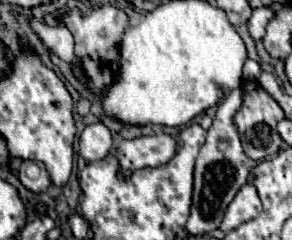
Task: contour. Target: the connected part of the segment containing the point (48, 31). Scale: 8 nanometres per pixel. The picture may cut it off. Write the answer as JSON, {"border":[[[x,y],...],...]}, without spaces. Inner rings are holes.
{"border":[[[35,17],[30,18],[31,27],[41,36],[43,44],[61,60],[73,62],[73,36],[65,26],[47,26]]]}

